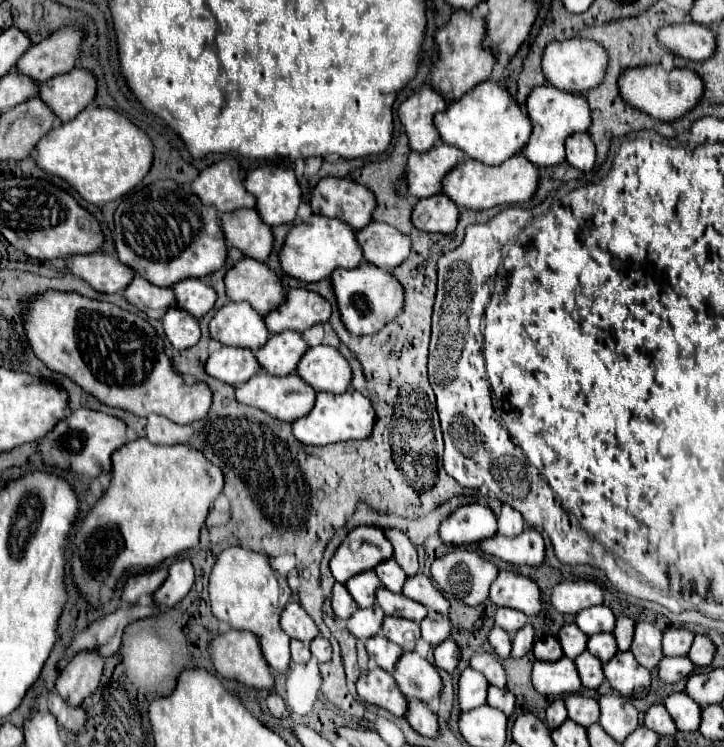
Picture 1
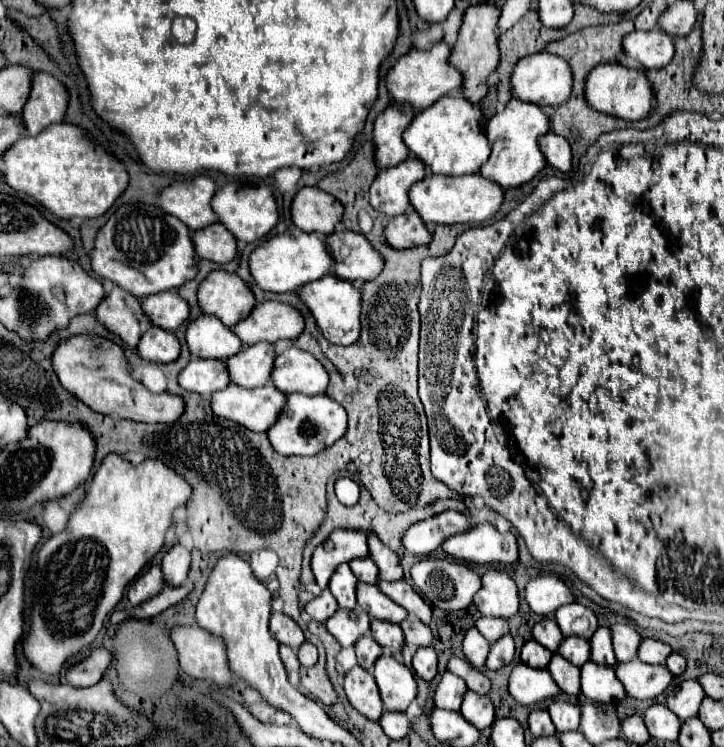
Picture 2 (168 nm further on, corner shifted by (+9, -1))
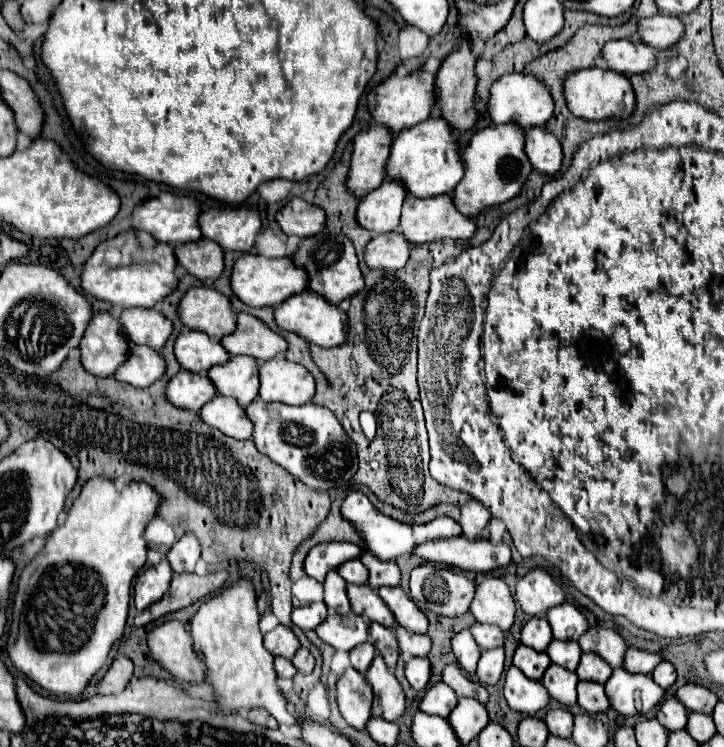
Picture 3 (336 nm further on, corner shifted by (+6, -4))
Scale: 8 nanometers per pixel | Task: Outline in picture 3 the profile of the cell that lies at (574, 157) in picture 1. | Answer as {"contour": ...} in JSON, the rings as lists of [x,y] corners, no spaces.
{"contour":[[[530,128],[526,132],[526,154],[532,166],[546,174],[556,174],[562,166],[562,148],[556,136],[550,132],[542,132],[538,128]]]}

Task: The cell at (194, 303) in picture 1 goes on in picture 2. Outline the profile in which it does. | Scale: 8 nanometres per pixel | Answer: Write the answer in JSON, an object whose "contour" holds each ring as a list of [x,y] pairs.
{"contour":[[[175,289],[141,299],[141,309],[151,325],[167,331],[175,331],[183,321],[187,321],[189,315],[189,305],[177,295]]]}

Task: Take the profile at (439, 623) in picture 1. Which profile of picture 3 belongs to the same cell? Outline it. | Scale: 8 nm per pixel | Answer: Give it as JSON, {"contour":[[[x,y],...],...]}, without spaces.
{"contour":[[[396,628],[396,636],[398,636],[398,644],[400,644],[400,652],[404,656],[428,656],[430,648],[432,648],[432,640],[426,634],[416,634],[416,632],[408,632],[406,628]]]}

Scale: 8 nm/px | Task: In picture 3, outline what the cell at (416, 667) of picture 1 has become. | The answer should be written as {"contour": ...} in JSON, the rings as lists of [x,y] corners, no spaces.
{"contour":[[[376,654],[372,666],[366,672],[366,678],[370,686],[374,688],[374,704],[372,704],[372,716],[384,718],[388,722],[396,722],[406,712],[406,696],[396,680],[396,676],[388,670],[384,664],[384,658]]]}

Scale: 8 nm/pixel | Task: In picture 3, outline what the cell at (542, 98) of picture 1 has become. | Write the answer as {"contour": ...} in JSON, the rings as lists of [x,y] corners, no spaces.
{"contour":[[[498,124],[476,132],[462,154],[462,160],[466,174],[454,190],[454,202],[466,216],[478,216],[486,206],[504,204],[518,196],[532,172],[532,164],[528,164],[524,152],[524,128],[516,128],[516,124]]]}

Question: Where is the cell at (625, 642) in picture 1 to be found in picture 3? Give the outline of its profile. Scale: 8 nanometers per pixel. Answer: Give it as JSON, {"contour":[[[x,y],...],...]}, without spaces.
{"contour":[[[586,652],[586,654],[582,654],[576,674],[580,680],[592,680],[592,682],[604,684],[610,678],[612,668],[606,660],[600,660],[600,656],[596,656],[594,652]]]}

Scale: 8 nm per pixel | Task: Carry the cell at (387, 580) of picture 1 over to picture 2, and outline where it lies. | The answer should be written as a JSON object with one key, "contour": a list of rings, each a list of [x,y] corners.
{"contour":[[[369,557],[353,559],[349,561],[349,567],[353,569],[353,575],[357,577],[357,581],[371,583],[371,585],[377,583],[377,567],[373,565],[373,561],[369,561]]]}

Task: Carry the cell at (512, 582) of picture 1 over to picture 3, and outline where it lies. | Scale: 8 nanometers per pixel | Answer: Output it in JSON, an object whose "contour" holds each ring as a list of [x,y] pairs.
{"contour":[[[494,576],[484,578],[476,588],[470,612],[478,622],[496,624],[502,630],[508,630],[514,624],[516,614],[516,602],[508,584]]]}

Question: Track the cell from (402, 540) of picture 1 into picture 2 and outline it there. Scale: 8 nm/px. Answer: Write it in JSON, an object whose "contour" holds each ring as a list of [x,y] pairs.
{"contour":[[[373,533],[367,537],[367,545],[369,545],[369,557],[379,569],[377,581],[399,581],[403,577],[403,569],[399,565],[397,555],[387,545],[383,545]]]}

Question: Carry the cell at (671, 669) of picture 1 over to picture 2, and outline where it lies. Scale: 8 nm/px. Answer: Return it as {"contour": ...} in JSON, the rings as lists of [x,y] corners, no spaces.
{"contour":[[[629,661],[629,663],[615,663],[615,675],[623,683],[627,697],[647,701],[661,695],[673,675],[663,665],[645,665],[643,661]]]}

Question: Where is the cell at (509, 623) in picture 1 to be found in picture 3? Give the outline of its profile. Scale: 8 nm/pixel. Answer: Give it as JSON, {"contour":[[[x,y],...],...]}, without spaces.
{"contour":[[[476,622],[472,628],[470,628],[474,640],[478,642],[478,646],[482,650],[490,650],[490,648],[498,648],[504,644],[504,632],[492,624],[480,624]]]}

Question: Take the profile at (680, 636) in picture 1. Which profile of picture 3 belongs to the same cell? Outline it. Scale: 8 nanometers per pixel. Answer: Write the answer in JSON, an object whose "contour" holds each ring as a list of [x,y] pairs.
{"contour":[[[628,648],[626,658],[624,658],[624,668],[630,672],[644,672],[644,674],[652,674],[654,668],[662,662],[660,654],[654,652],[646,652],[640,648]]]}

